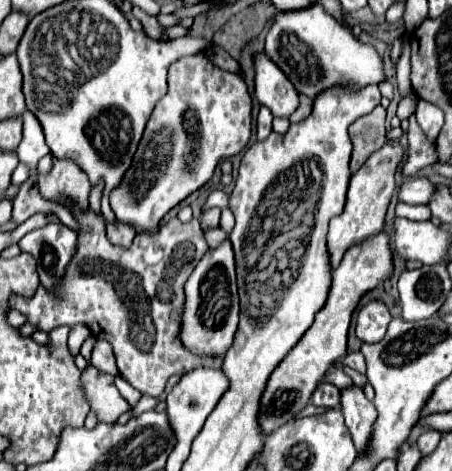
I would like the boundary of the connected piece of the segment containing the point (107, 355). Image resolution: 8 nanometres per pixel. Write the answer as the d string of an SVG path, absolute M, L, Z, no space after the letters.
M97 340L95 348L93 348L93 354L91 354L91 364L95 368L99 368L101 372L117 376L115 354L113 354L113 348L111 348L111 344L107 340Z

